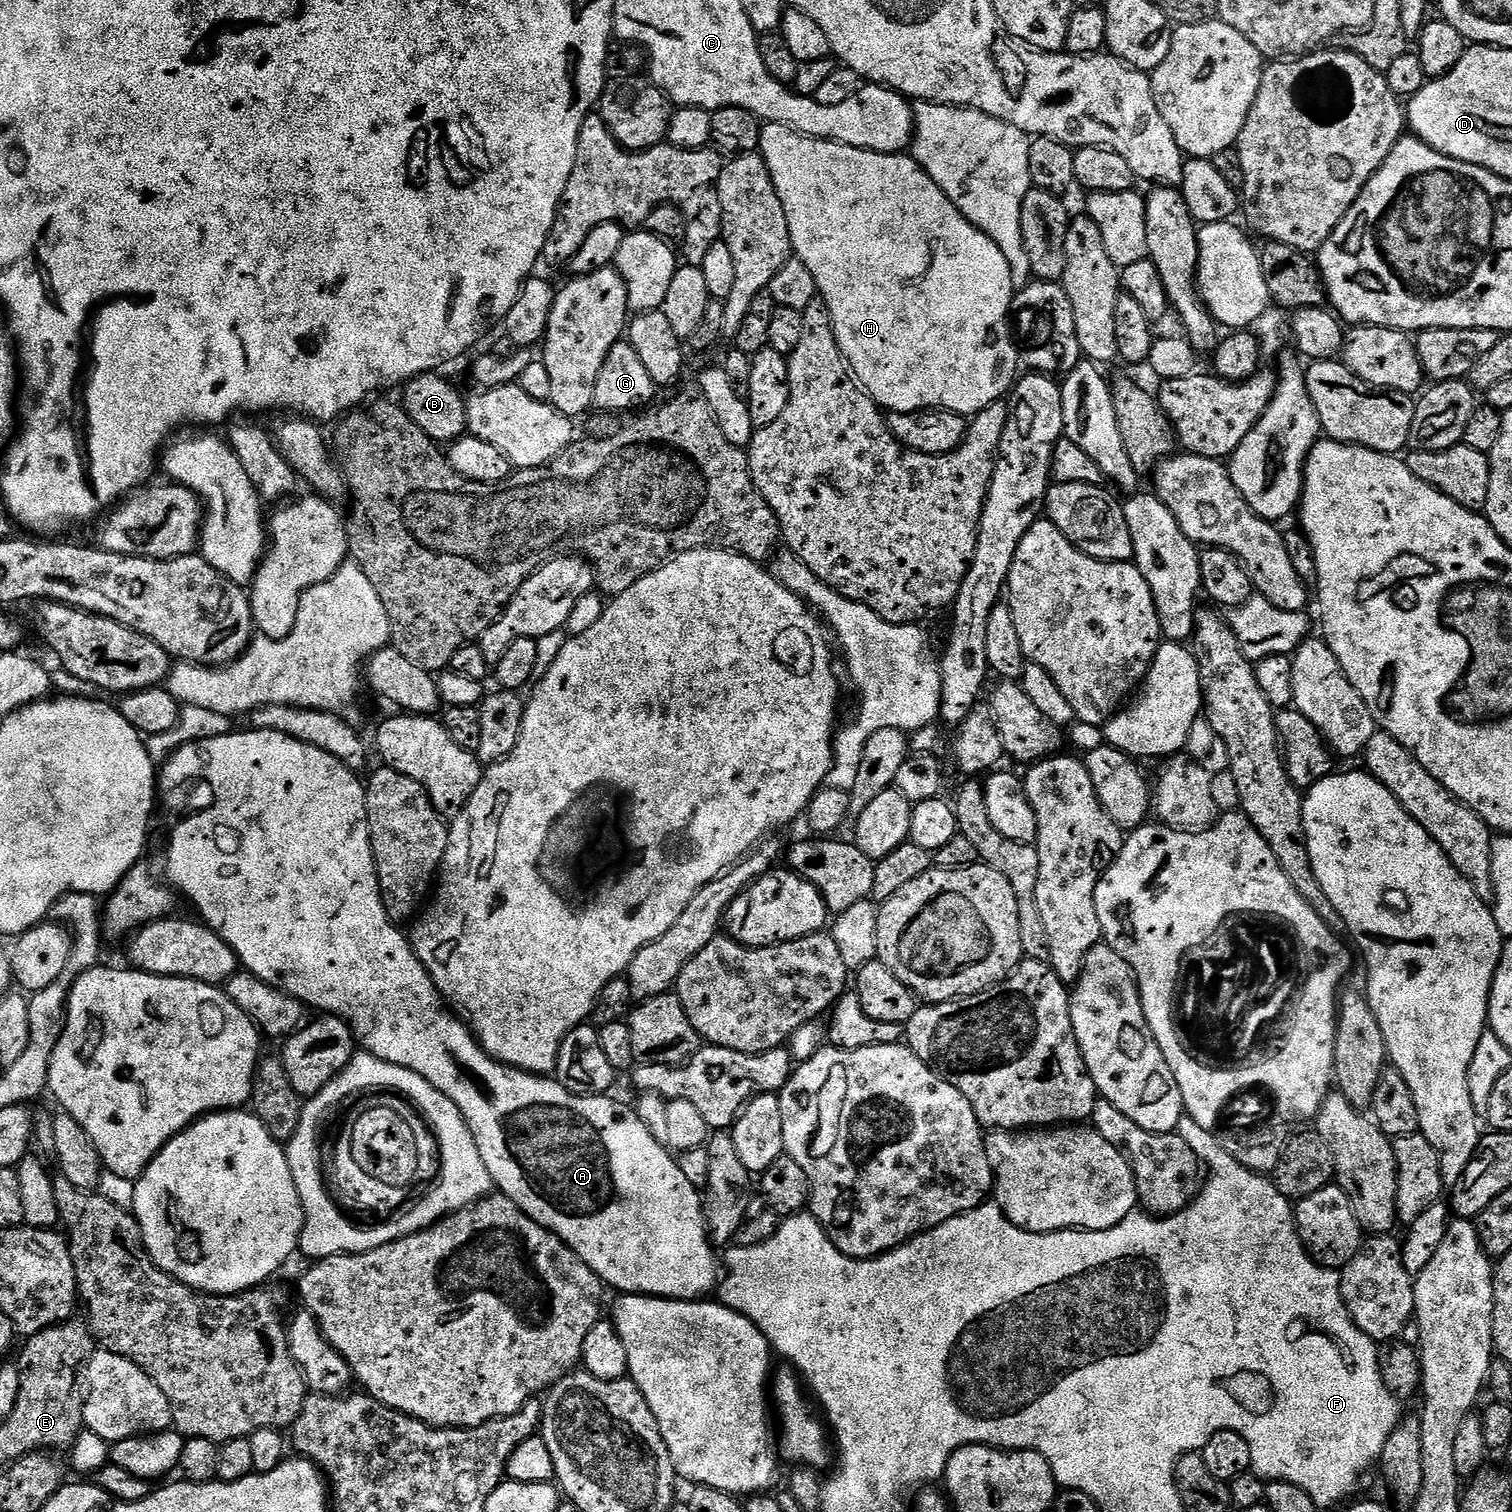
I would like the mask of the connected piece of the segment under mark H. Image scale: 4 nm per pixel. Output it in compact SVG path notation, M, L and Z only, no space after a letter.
M765 123L760 129L760 146L759 155L764 157L766 166L770 170L770 178L776 187L778 198L782 198L782 210L786 210L786 222L790 226L790 238L792 239L792 251L795 259L801 260L806 266L806 270L810 270L810 274L814 274L814 282L816 283L816 291L819 299L826 302L826 306L830 310L830 318L834 326L834 338L838 342L838 346L844 355L844 361L848 367L852 369L852 375L861 388L880 405L881 409L888 412L923 412L925 410L943 410L946 412L957 412L965 418L975 417L977 414L983 413L984 409L989 408L995 400L1004 400L1009 395L1010 389L1013 387L1014 381L1017 379L1016 364L1018 368L1018 344L1014 339L1013 329L1010 327L1010 313L1012 311L1012 298L1014 295L1014 287L1012 288L1012 279L1014 273L1010 263L1010 258L1006 254L1002 254L1002 250L996 245L992 239L986 234L982 234L982 230L978 230L974 225L961 214L958 206L954 206L954 202L950 202L950 198L946 198L946 194L942 194L942 190L934 182L934 178L930 178L930 174L926 174L926 170L922 170L922 166L917 160L912 159L908 154L897 154L894 152L871 152L870 150L862 150L854 146L842 146L835 144L832 140L819 140L813 136L803 136L800 132L791 132L786 126L778 126L777 124Z

